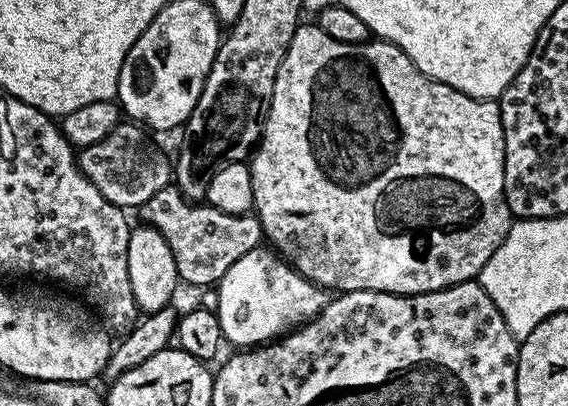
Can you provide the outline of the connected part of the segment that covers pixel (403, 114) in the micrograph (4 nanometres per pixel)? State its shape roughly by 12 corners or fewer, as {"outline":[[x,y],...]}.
{"outline":[[297,25],[250,158],[337,294],[479,278],[495,100]]}

